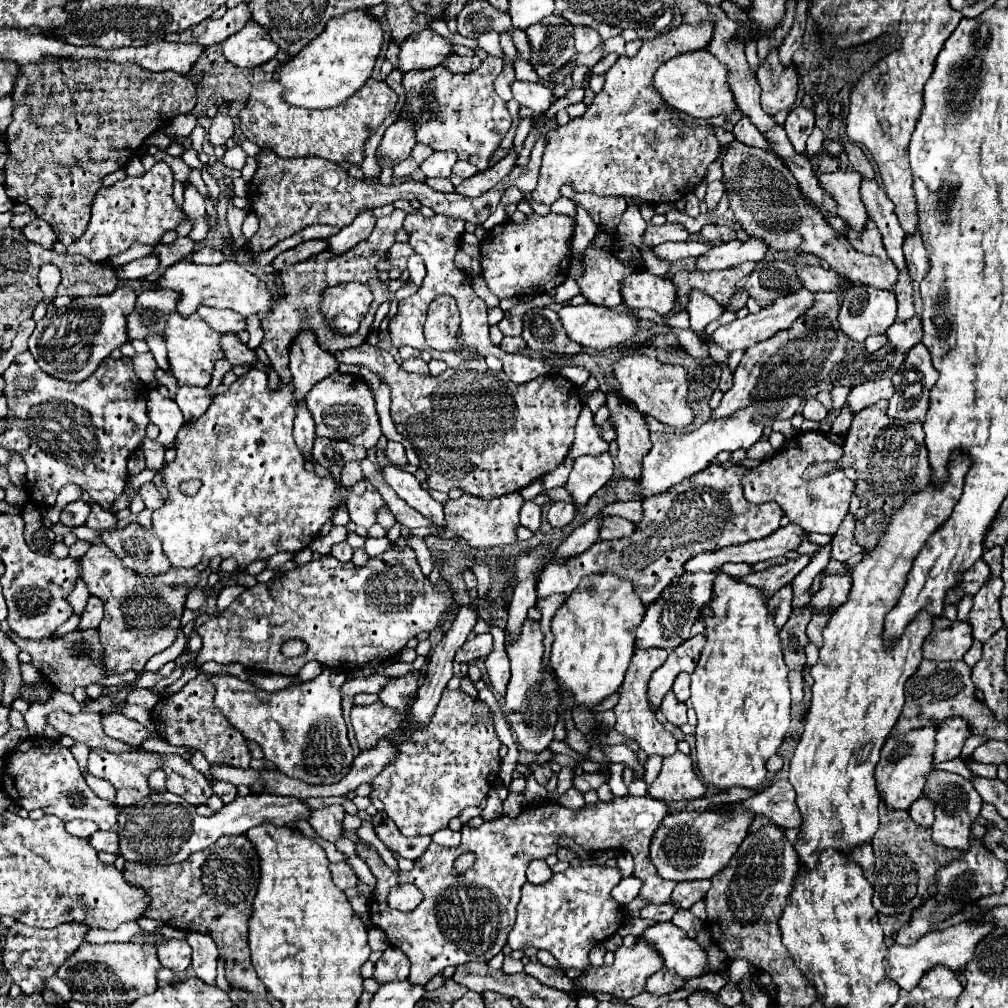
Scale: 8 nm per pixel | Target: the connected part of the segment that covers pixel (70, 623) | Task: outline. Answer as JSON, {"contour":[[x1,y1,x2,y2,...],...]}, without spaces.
{"contour":[[74,613,68,621,57,628,53,633,53,636,57,638,62,637,63,635,75,630,78,627,79,622,80,616]]}

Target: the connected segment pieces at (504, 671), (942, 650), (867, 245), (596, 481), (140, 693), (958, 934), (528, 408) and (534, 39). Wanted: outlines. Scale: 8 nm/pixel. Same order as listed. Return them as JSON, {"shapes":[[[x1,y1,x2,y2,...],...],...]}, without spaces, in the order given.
{"shapes":[[[480,616,477,618,473,631,476,634,489,632,494,635,494,649,492,649,492,653,486,659,486,671,488,671,492,689,498,695,504,695,508,679,510,679,510,661,508,661,508,655,504,651,504,637,506,637,506,633,504,633,504,629,497,625,490,625]],[[946,617,934,619,934,629,924,641,924,657,932,661,958,661,972,647,972,627]],[[868,221,864,231,854,231,854,229,848,229,846,233,846,239,850,241,850,245,860,251,860,253,866,253,866,255,876,255,880,259,886,259,886,251,882,247,882,237,878,235,878,229,874,227,874,221]],[[608,451,596,457,578,457,570,471,570,479,564,489,576,499,576,509,584,507,588,499,602,489,614,471,614,463]],[[132,689,126,697,126,703,134,703,134,705,142,705,144,709,152,709,162,695,154,693,152,689]],[[960,923,960,925,954,925,950,929,944,929,944,931,930,931,926,933,918,943,910,945,910,947,902,947,902,945,892,945,888,949,888,955,884,957,884,969,886,969,886,975,890,979,894,979,900,989,904,991,910,991,916,987,918,979,930,969,934,967,936,963,942,963,942,965,948,965,952,971,958,971,958,967,966,965,972,957,974,957,974,949,976,949,976,943,990,931,994,929,994,925,976,925,976,923]],[[362,343,360,347,352,349,352,351,340,351,340,353,334,353,334,357,340,361,340,363,350,363,350,365,358,365,358,367,366,367,370,371,376,371,380,373,382,377,386,377,384,381,390,385,392,389,392,405,390,405,390,415,392,415,392,421,398,429,398,433,410,441,414,453,418,455,420,459,420,467,426,471,428,475,428,485,430,489,436,489,436,491,444,491,448,493,450,489,462,489,466,495,474,495,474,497,480,497,480,499,496,499,496,497,502,497,502,495,508,495,508,493,514,493,514,491,520,491,524,489,526,485,530,485,532,481,538,481,542,475,554,471,568,455,568,449,572,447,572,441,574,441,574,427,576,427,576,421,578,421,578,415,582,411,582,401,578,399,578,389,576,389,576,399,574,399,574,383,568,381,566,377,562,375,544,375,544,377,538,377,538,379,532,379,532,383,512,383,504,371,490,371,484,357,472,357,468,359,466,363,462,363,460,367,454,367,454,369,446,369,442,375,438,377,432,377,432,375,414,375,414,373,408,373,408,371,402,371,402,367,394,361,394,357,388,353,388,351,382,351,380,347,372,347,370,343]],[[550,15,542,23,528,27,526,35,532,47,530,65,540,81,546,81,550,73,564,67,576,53,574,27,560,15]]]}

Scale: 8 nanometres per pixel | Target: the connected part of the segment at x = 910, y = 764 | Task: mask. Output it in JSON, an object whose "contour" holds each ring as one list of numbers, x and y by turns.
{"contour":[[928,723,926,727,912,729,904,735,888,737,882,747,882,757,876,767,876,783,878,791,884,797,886,805,890,809,904,809,908,811,910,805,922,797,924,783,930,775,932,763,934,763,934,743,936,743,936,731,938,723]]}

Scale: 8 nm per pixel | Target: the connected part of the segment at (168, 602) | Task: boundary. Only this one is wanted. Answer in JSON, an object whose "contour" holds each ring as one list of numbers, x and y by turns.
{"contour":[[106,545,90,547,90,551,82,557,82,571,90,595,104,601,104,619,98,625,98,633,104,647,102,661,106,669,114,673,142,673,152,655,168,649,176,641,186,595,196,587,200,571,172,567,152,579,146,579,124,567]]}

